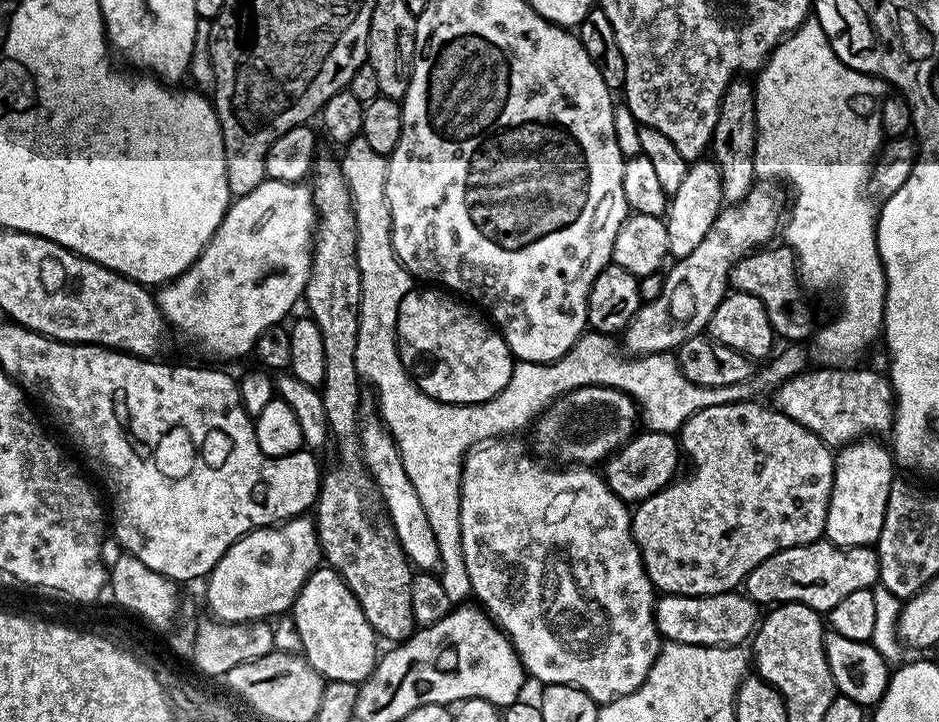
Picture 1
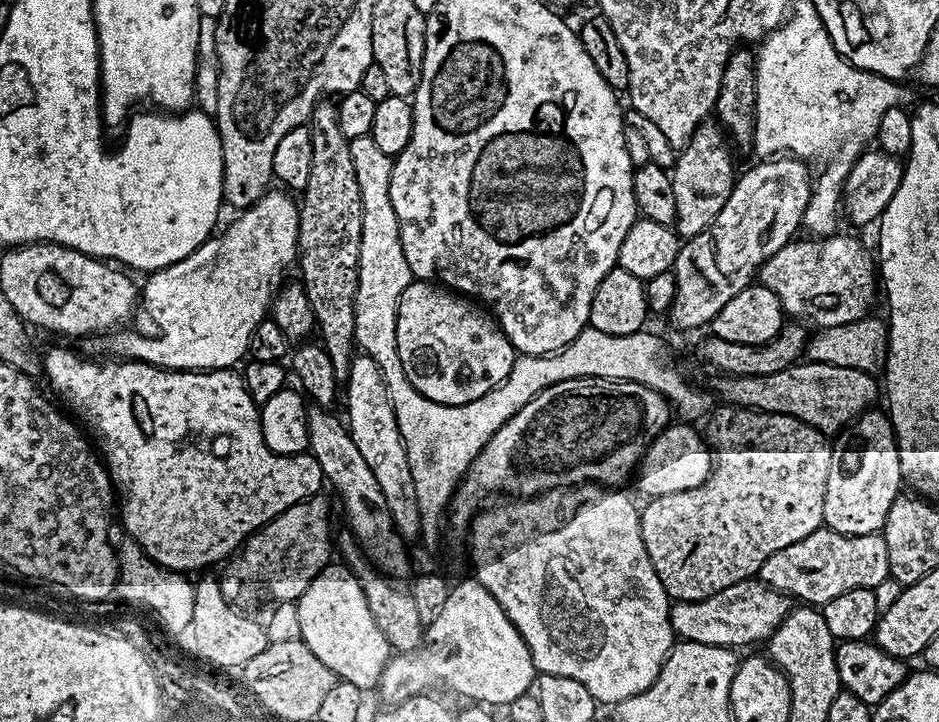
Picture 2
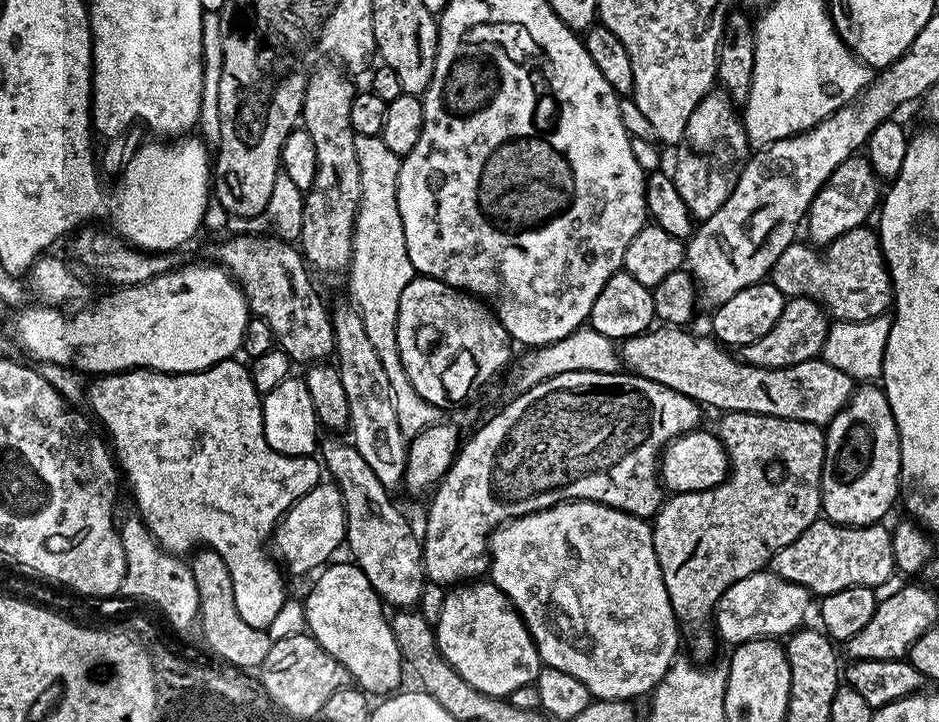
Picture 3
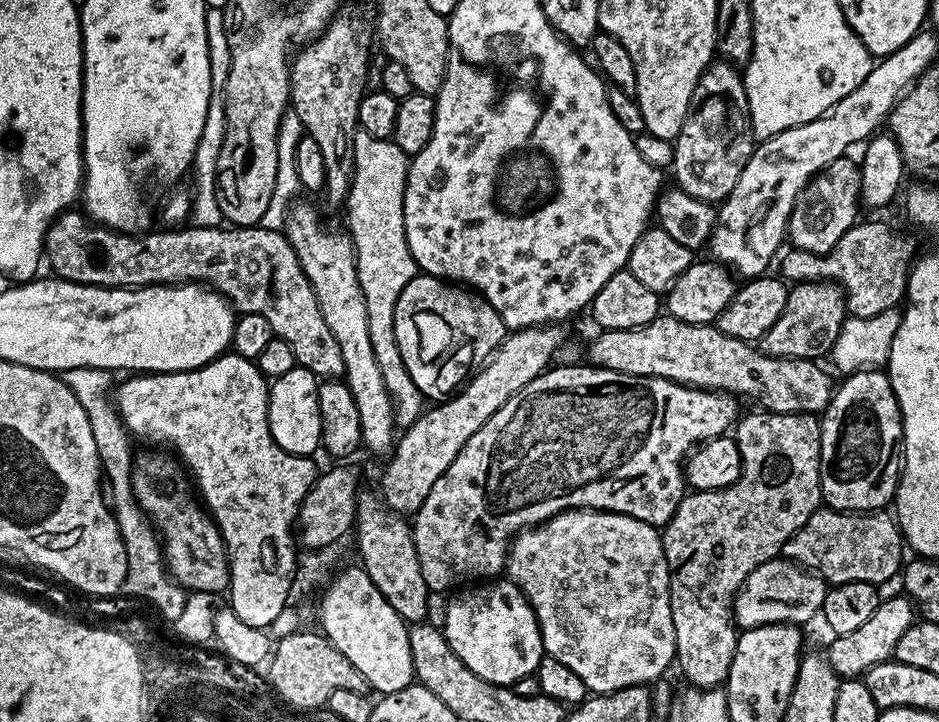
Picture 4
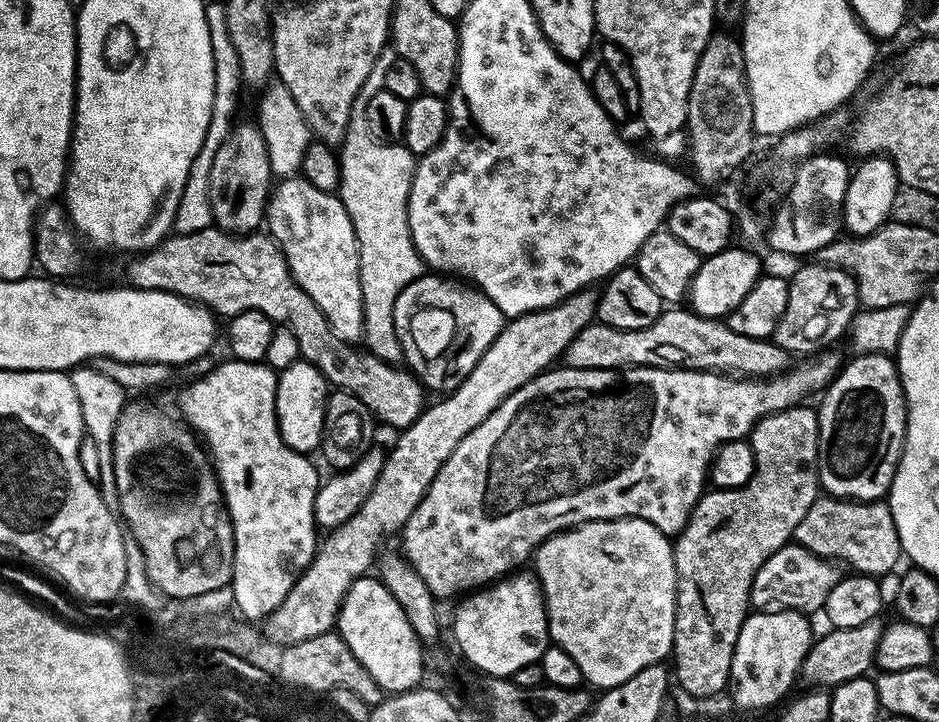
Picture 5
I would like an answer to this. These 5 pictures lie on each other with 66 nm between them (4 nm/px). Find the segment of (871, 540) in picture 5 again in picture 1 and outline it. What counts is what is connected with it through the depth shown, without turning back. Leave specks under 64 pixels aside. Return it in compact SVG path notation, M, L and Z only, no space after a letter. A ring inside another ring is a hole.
M821 538L770 554L766 562L750 570L742 591L761 606L805 604L816 612L827 614L831 608L838 606L838 602L842 602L842 598L846 598L846 594L854 594L854 590L875 589L879 578L879 554L875 547L839 548Z

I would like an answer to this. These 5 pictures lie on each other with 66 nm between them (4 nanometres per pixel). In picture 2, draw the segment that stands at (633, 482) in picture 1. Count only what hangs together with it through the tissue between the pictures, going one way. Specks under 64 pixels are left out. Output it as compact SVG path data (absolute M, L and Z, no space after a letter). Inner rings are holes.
M672 422L652 439L650 446L644 452L644 457L640 459L638 471L634 476L634 481L636 480L644 498L678 494L682 490L694 490L694 486L702 486L702 482L706 482L706 478L710 478L714 467L714 453L707 439L701 433L699 436L692 428L695 427L688 422Z

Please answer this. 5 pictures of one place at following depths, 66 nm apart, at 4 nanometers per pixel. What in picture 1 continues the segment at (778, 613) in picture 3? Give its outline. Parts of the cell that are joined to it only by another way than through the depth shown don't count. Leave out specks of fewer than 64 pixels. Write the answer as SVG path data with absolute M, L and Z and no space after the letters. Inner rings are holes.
M743 591L719 592L709 596L661 595L656 601L656 628L665 641L686 646L740 646L755 633L761 619L761 605Z

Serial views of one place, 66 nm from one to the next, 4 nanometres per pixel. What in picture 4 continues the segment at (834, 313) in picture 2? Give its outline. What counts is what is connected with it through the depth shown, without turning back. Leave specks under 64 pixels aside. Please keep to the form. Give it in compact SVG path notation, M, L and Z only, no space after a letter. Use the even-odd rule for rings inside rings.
M872 220L869 224L853 224L825 256L799 250L789 253L784 261L779 261L779 271L785 281L833 281L844 289L847 311L862 318L882 314L882 310L897 307L905 299L908 273L914 263L911 238L895 232L890 225L883 224L880 220Z

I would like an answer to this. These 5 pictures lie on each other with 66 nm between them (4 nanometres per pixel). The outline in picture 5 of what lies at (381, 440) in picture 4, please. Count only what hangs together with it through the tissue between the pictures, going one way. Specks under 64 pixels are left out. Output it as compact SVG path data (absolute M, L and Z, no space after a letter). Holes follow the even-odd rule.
M293 174L273 187L268 198L266 228L284 252L298 286L314 298L334 334L355 345L364 334L360 243L343 199L336 192L318 190L303 175Z

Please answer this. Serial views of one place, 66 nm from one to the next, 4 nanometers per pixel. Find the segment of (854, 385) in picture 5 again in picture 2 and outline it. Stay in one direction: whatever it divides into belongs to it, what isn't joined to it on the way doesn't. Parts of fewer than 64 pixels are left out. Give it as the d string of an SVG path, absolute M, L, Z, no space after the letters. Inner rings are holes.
M869 410L835 433L831 441L830 474L826 474L823 527L857 536L880 532L890 506L902 492L900 451L891 419L883 411Z

